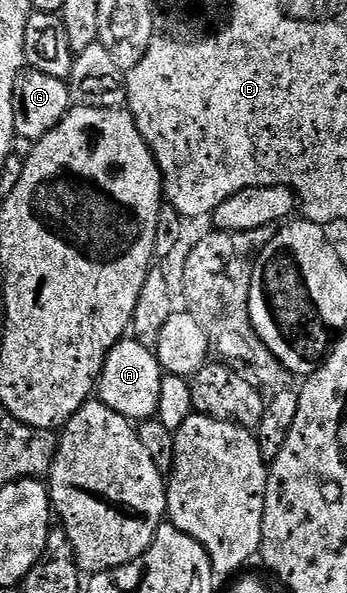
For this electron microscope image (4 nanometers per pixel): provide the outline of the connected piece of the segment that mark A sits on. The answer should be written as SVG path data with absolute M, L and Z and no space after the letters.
M122 339L109 352L109 357L101 369L99 399L134 423L145 421L148 417L156 418L160 407L162 376L163 370L157 362L154 350L141 346L134 339Z

